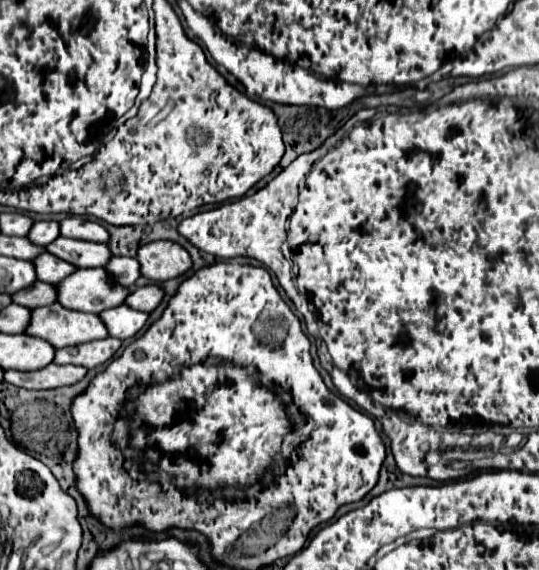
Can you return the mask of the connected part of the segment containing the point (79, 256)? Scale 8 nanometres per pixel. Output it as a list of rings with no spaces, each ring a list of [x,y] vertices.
[[[59,237],[53,243],[49,243],[47,251],[75,267],[105,267],[113,257],[107,243],[77,241],[67,237]]]

